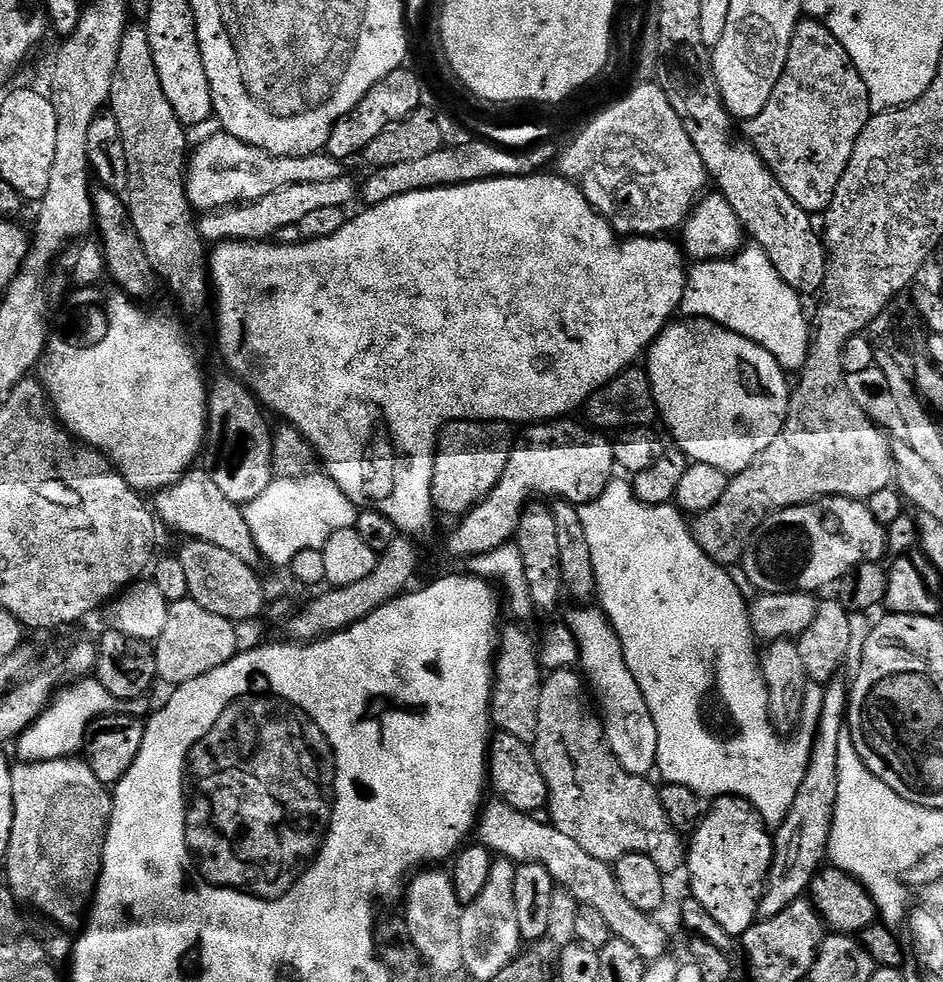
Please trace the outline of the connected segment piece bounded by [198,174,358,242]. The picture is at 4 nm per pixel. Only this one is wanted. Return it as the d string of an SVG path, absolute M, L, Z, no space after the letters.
M343 174L328 182L301 182L290 186L279 187L271 191L264 198L258 198L251 203L240 203L235 207L220 208L201 215L198 220L198 229L201 237L208 242L223 242L226 240L250 240L264 242L269 239L271 232L279 228L299 226L302 218L313 210L323 208L349 207L348 203L358 196L357 181L352 181L348 174Z

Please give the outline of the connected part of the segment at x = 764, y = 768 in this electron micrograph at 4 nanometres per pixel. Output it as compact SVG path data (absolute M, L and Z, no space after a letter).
M614 478L602 490L597 500L580 508L582 526L586 530L586 539L590 542L590 558L596 575L596 590L598 604L608 621L612 623L613 630L618 634L622 642L622 654L626 658L626 666L630 666L630 674L634 674L634 682L638 682L638 690L642 690L642 698L646 698L646 706L650 706L650 718L654 718L654 730L658 730L658 758L656 766L661 781L677 784L678 786L690 786L699 796L707 800L717 800L723 796L736 796L746 802L750 802L752 809L764 819L769 829L775 830L786 818L790 806L794 806L794 794L798 794L798 786L802 786L802 778L806 774L809 764L809 755L812 752L812 743L806 742L806 732L798 732L791 737L787 744L785 737L776 731L772 725L772 715L768 712L768 687L764 681L764 675L759 670L753 671L753 676L744 676L740 680L741 688L730 694L730 704L714 704L714 708L701 708L701 697L705 689L708 689L710 670L717 665L724 666L727 662L727 652L748 652L754 645L754 633L752 630L752 617L750 604L731 580L731 571L727 567L715 564L708 555L698 546L698 542L692 536L692 529L685 513L681 512L675 503L666 504L643 504L636 499L631 483L624 478Z

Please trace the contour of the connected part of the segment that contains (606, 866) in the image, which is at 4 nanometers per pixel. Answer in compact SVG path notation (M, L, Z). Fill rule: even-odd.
M492 798L481 807L474 836L489 852L510 860L517 866L522 864L546 866L546 870L550 870L553 885L567 890L580 905L585 904L598 910L598 914L602 914L606 921L606 926L610 926L613 937L638 950L638 954L645 962L660 960L663 956L669 955L667 930L649 913L638 910L630 906L630 902L626 902L622 890L618 890L613 865L609 861L586 854L586 850L582 850L582 846L578 846L574 838L562 834L562 830L558 830L547 819L540 819L544 818L519 812L505 800Z

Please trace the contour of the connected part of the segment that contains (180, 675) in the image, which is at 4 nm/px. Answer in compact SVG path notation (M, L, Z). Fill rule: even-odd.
M193 600L171 603L165 627L153 645L157 679L177 688L224 665L240 648L235 628L233 621L210 614Z

